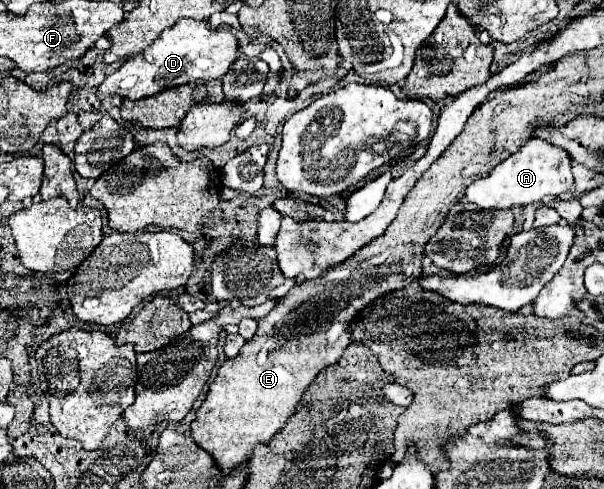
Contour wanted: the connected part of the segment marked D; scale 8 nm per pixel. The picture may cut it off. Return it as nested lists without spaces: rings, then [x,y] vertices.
[[[184,18],[176,22],[172,28],[164,30],[150,46],[146,46],[140,54],[128,58],[116,72],[106,76],[106,80],[98,88],[98,96],[114,96],[120,94],[130,100],[138,100],[144,96],[158,94],[164,88],[198,82],[198,80],[218,80],[230,68],[232,62],[240,56],[240,44],[234,36],[232,28],[210,28],[210,22],[196,22],[192,18]]]

